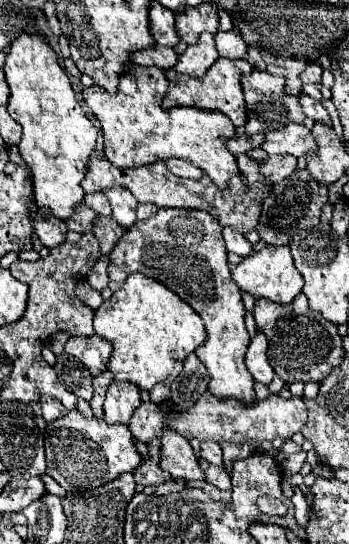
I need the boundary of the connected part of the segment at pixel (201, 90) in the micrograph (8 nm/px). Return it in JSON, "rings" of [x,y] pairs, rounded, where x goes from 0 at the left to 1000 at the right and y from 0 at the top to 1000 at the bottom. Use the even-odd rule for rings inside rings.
{"rings":[[[628,107],[582,143],[513,136],[496,125],[484,125],[484,129],[473,129],[479,147],[484,147],[484,162],[467,180],[467,199],[553,195],[553,199],[576,199],[576,202],[639,206],[668,224],[668,232],[691,235],[708,224],[708,210],[702,210],[696,162],[691,162],[685,147],[696,136],[713,136],[713,132],[719,132],[719,121],[708,110],[650,110],[650,107]],[[656,132],[662,132],[662,140],[656,140]]]}

